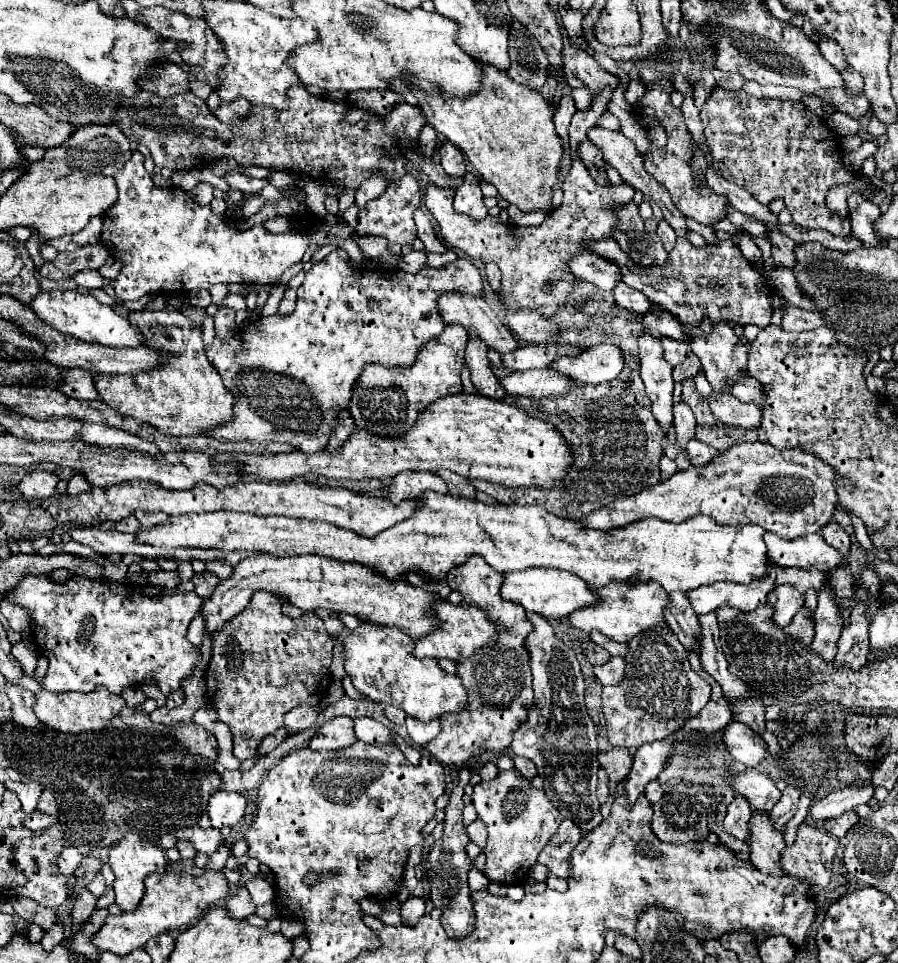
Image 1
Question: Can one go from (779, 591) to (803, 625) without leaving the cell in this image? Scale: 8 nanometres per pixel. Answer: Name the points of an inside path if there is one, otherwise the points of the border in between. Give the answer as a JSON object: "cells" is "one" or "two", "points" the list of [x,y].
{"cells":"two","points":[[784,630],[787,629],[787,627],[790,625],[790,622],[792,622],[793,617],[795,617],[795,615],[804,607]]}

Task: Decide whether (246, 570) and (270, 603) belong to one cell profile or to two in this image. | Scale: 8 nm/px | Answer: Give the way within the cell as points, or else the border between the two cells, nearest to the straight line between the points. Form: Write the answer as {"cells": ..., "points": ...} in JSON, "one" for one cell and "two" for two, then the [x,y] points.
{"cells":"two","points":[[210,634],[219,630],[234,616],[243,612],[251,597],[257,591],[271,592],[283,599]]}

